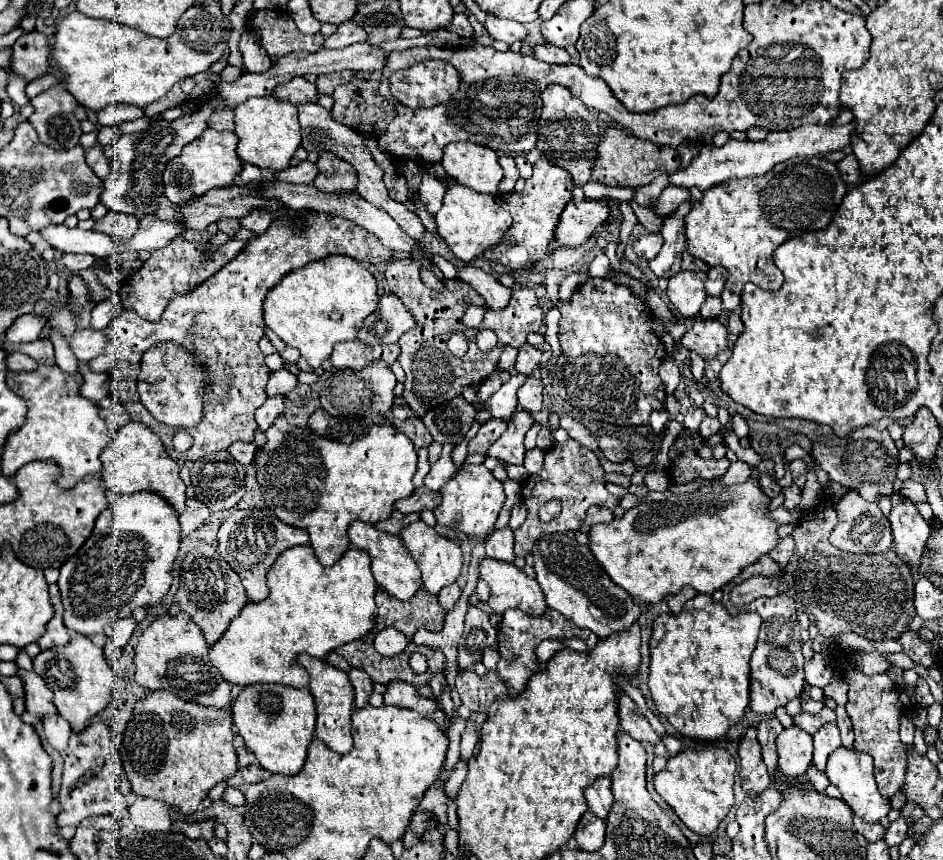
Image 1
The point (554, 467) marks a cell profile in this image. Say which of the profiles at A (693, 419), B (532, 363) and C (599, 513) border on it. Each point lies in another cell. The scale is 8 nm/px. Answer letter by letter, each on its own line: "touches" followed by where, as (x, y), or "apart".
A: apart
B: apart
C: touches (591, 506)

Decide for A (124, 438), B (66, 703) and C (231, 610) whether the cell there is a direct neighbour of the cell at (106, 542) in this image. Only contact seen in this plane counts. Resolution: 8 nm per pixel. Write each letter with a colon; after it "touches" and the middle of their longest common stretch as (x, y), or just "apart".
A: touches (146, 490)
B: touches (81, 634)
C: touches (174, 559)

